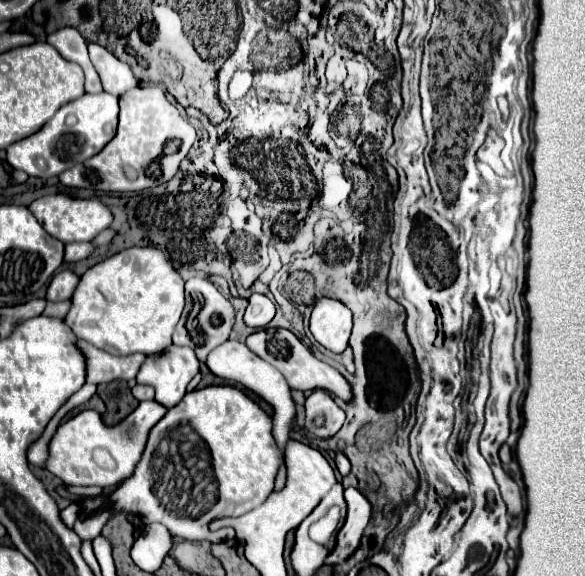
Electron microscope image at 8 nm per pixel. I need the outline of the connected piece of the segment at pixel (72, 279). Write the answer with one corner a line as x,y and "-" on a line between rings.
60,271
52,277
50,285
48,285
48,293
46,293
46,299
48,301
64,301
64,299
70,299
76,285
78,285
78,277
72,273
72,271

